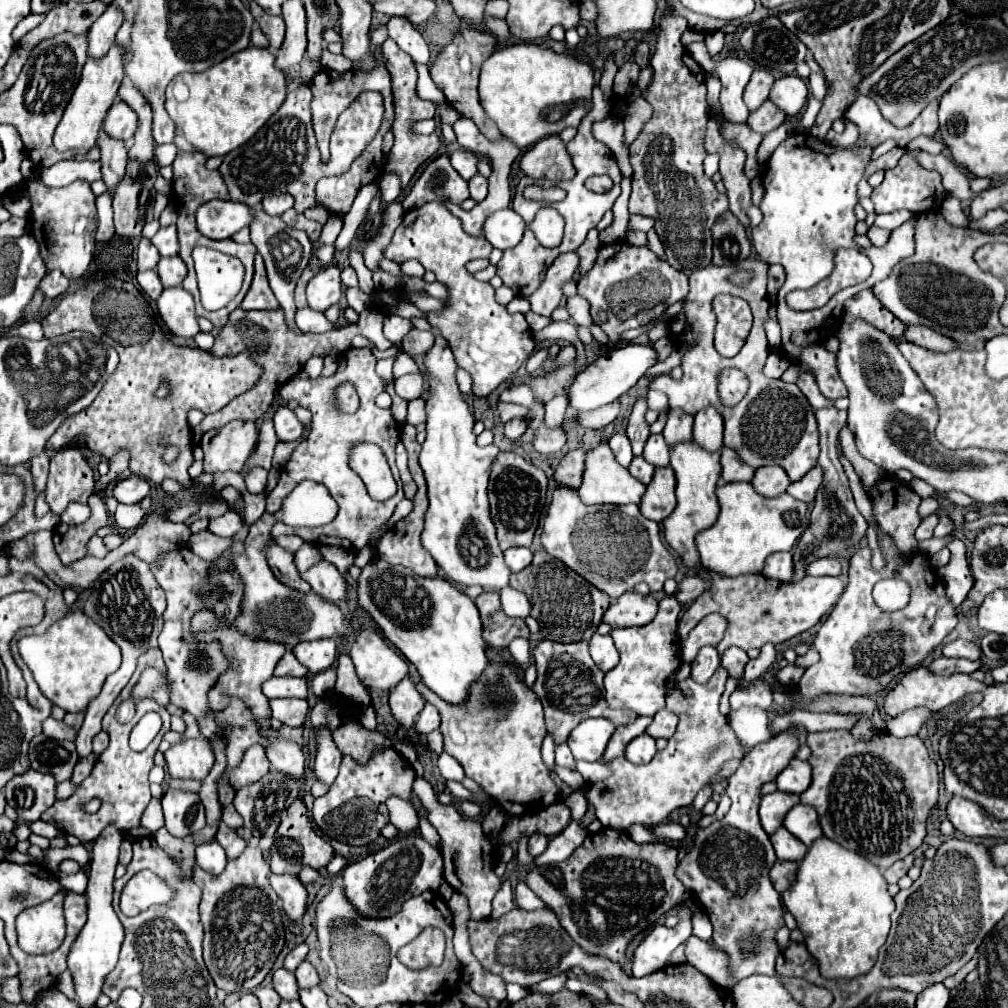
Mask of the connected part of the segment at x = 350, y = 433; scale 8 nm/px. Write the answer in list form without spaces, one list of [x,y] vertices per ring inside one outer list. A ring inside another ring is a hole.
[[[348,349],[340,357],[342,359],[340,359],[340,365],[338,365],[338,371],[332,377],[318,377],[318,379],[292,377],[290,381],[286,381],[286,385],[280,387],[280,397],[284,401],[294,399],[294,401],[298,401],[298,405],[312,411],[312,429],[310,429],[308,439],[300,441],[300,445],[292,453],[290,461],[286,463],[284,471],[280,473],[280,479],[278,479],[278,485],[274,487],[274,491],[268,493],[266,511],[276,513],[282,507],[288,493],[300,481],[308,479],[308,481],[322,483],[324,487],[328,487],[330,495],[338,503],[336,519],[332,523],[328,523],[328,525],[314,527],[314,529],[288,527],[286,523],[280,521],[280,523],[274,525],[272,535],[274,537],[278,537],[278,535],[300,535],[308,543],[336,545],[336,547],[344,547],[344,549],[350,549],[350,551],[358,551],[368,543],[368,539],[372,537],[373,533],[387,522],[388,517],[394,511],[394,507],[398,505],[398,501],[404,499],[403,483],[397,465],[394,463],[394,447],[396,447],[396,443],[400,439],[400,429],[398,429],[390,409],[376,407],[376,397],[378,397],[378,393],[386,391],[386,383],[374,371],[374,367],[376,367],[374,353],[370,349]],[[344,381],[352,381],[358,395],[360,395],[360,409],[354,415],[338,415],[334,411],[334,407],[332,407],[334,389]],[[360,441],[374,443],[374,445],[384,449],[384,455],[388,457],[388,464],[392,473],[394,473],[394,477],[396,477],[398,485],[394,497],[390,497],[386,501],[375,501],[366,493],[366,487],[364,487],[364,483],[360,481],[360,477],[356,473],[342,471],[342,447],[348,449],[350,443],[360,443]]]

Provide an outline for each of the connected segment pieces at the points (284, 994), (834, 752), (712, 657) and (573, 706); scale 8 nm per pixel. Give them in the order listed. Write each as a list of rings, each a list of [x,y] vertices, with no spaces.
[[[284,967],[274,971],[274,989],[278,991],[278,995],[286,1001],[294,1001],[298,999],[298,985],[296,985],[296,977],[294,973],[286,971]]]
[[[824,731],[808,733],[806,743],[812,751],[808,757],[808,763],[812,765],[812,783],[800,795],[800,801],[816,809],[828,839],[860,853],[882,871],[922,845],[926,837],[926,821],[938,803],[938,771],[920,737],[898,739],[892,733],[882,731],[864,741],[850,735],[850,731]]]
[[[702,647],[700,653],[696,655],[696,659],[692,661],[692,673],[690,673],[690,677],[694,681],[698,681],[698,683],[706,683],[714,675],[714,671],[718,669],[718,665],[720,665],[718,651],[714,647]]]
[[[540,641],[532,657],[538,665],[538,679],[532,685],[534,693],[544,705],[544,715],[546,715],[546,727],[548,733],[554,737],[554,745],[562,745],[568,739],[570,731],[584,719],[588,717],[606,717],[610,719],[616,727],[632,723],[638,715],[634,711],[612,711],[606,707],[604,701],[604,689],[596,681],[584,681],[584,677],[604,677],[604,673],[596,667],[588,653],[588,643],[578,641],[578,643],[556,643],[556,641]]]

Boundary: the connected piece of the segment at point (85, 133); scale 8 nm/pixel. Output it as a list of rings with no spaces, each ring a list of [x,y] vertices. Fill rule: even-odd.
[[[112,47],[104,59],[86,61],[82,79],[80,79],[68,107],[64,109],[64,117],[58,123],[58,129],[54,133],[54,149],[58,149],[58,153],[66,153],[66,151],[72,151],[72,153],[84,151],[86,153],[96,145],[98,131],[102,129],[106,111],[116,101],[116,93],[122,83],[122,77],[124,77],[124,63],[122,63],[122,53],[118,47]]]

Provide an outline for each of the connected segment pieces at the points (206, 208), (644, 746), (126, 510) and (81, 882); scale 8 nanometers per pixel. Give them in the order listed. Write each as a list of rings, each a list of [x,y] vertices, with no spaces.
[[[214,199],[196,209],[196,229],[210,239],[228,239],[252,221],[250,209],[238,201]]]
[[[642,733],[634,741],[630,741],[628,747],[626,747],[626,751],[624,751],[624,757],[630,763],[648,763],[654,755],[656,755],[656,743],[646,733]]]
[[[118,503],[118,509],[114,513],[114,521],[120,529],[136,529],[142,523],[144,511],[138,505],[122,505]]]
[[[78,871],[76,875],[64,875],[64,873],[60,873],[60,875],[58,875],[58,881],[60,881],[66,889],[70,889],[70,891],[74,891],[74,893],[84,893],[84,891],[86,891],[86,883],[88,883],[88,877],[84,875],[84,871]]]

